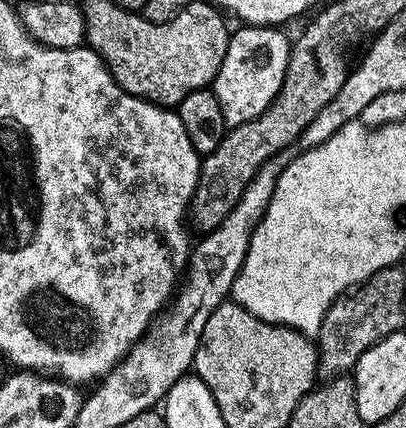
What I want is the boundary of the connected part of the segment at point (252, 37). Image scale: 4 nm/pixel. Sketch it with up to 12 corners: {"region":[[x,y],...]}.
{"region":[[242,26],[212,90],[227,125],[256,118],[284,82],[291,41]]}

